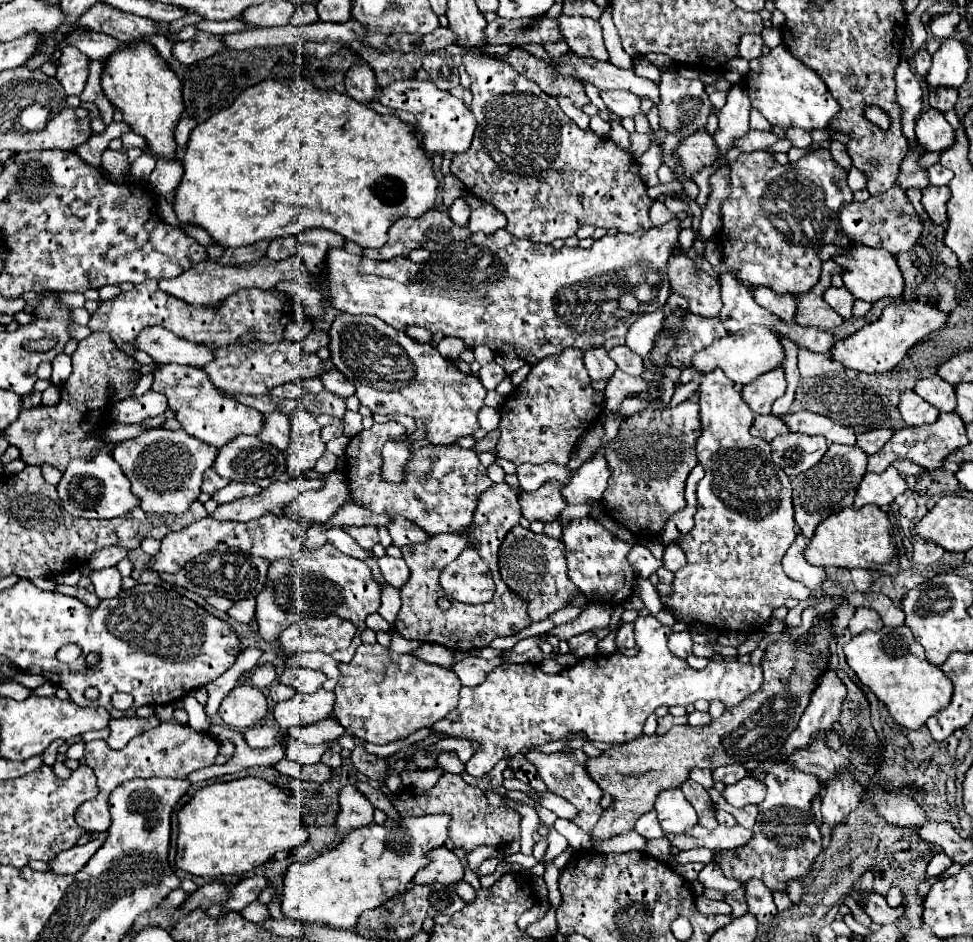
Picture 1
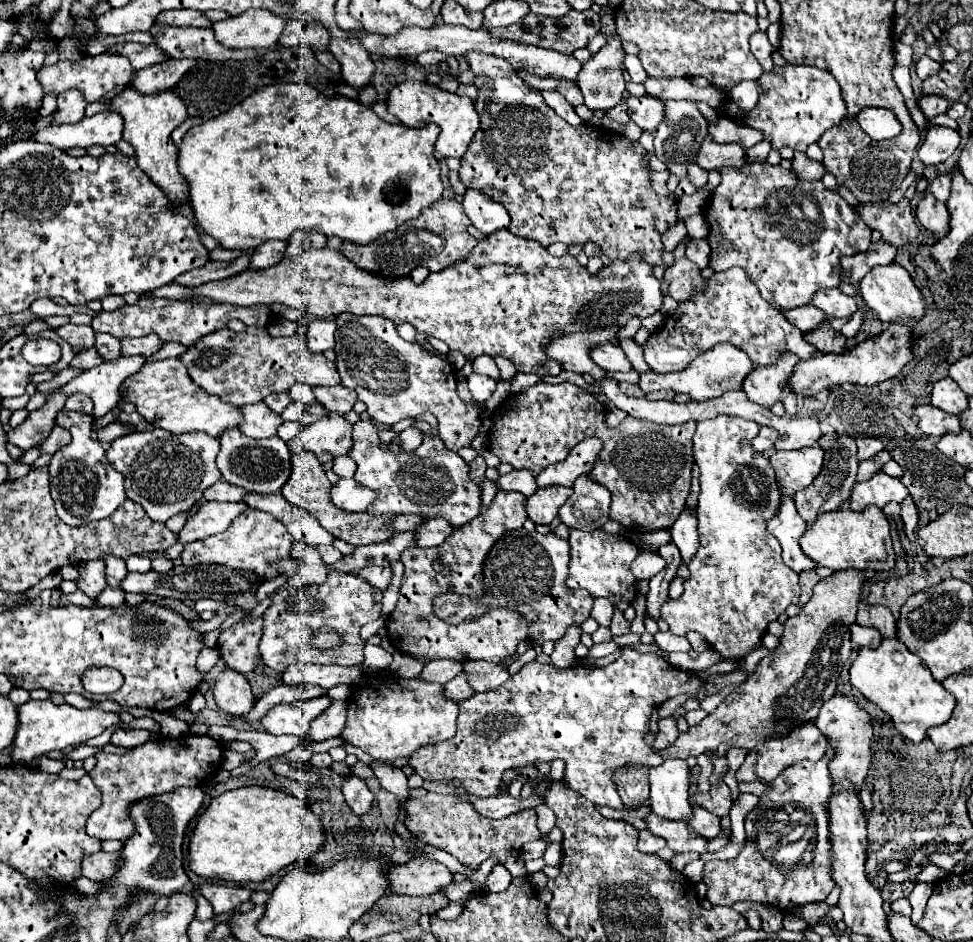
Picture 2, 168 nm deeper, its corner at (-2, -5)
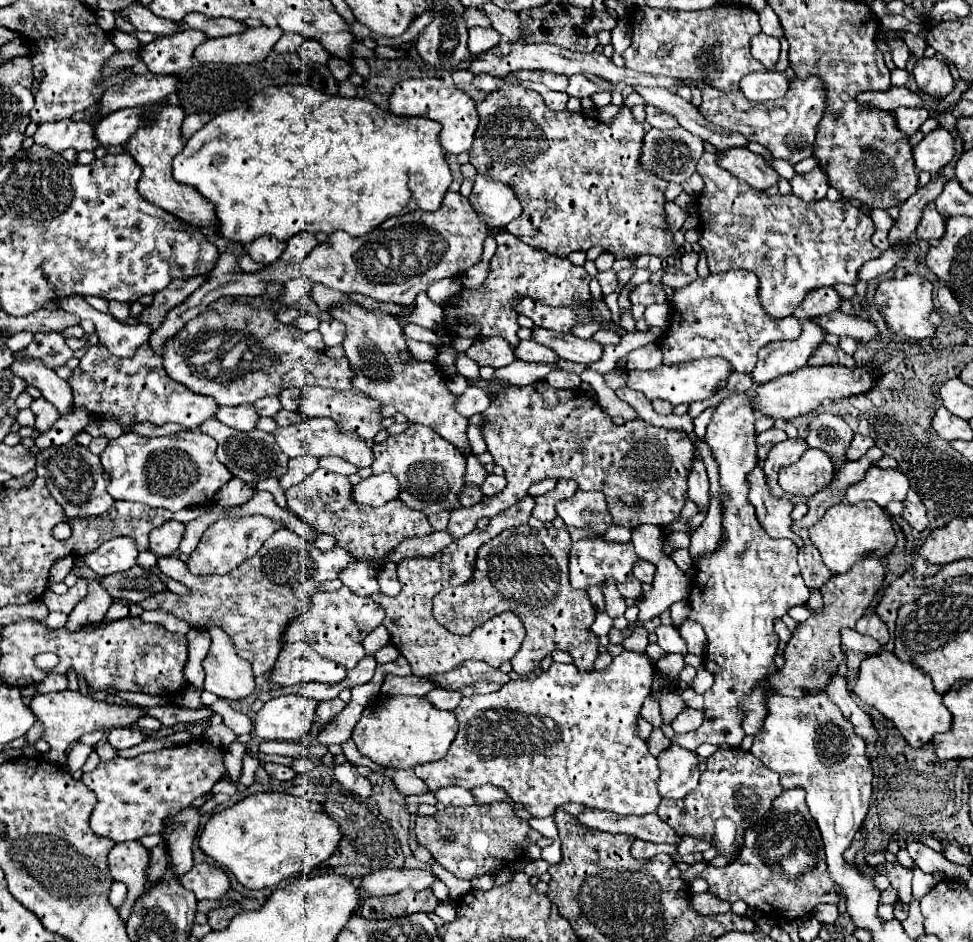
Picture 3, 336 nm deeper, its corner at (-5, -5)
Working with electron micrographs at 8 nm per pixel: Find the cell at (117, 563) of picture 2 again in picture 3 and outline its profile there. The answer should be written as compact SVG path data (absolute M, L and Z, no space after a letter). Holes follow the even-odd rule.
M121 536L121 538L105 542L95 552L81 556L81 560L95 574L109 576L109 574L115 574L115 572L125 572L131 566L135 566L137 554L139 554L137 542L129 536Z

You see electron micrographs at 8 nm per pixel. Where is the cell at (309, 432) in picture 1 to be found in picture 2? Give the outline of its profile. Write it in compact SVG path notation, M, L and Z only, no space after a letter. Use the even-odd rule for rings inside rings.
M300 452L292 458L292 474L288 478L288 482L282 488L282 496L300 506L302 510L306 510L308 514L312 514L322 528L326 528L328 532L332 532L336 538L350 542L354 546L364 546L364 544L378 544L384 542L392 536L392 530L388 526L392 516L368 516L368 514L348 514L348 512L338 512L338 508L334 504L330 504L328 500L328 492L330 492L332 484L328 482L326 474L324 474L324 466L318 462L316 454L312 452Z

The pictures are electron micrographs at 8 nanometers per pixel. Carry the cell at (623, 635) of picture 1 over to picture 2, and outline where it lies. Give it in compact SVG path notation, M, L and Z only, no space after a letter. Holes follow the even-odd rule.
M620 610L614 612L610 630L612 630L612 634L616 634L616 636L620 636L620 634L630 634L630 622L624 618L624 614L622 614Z

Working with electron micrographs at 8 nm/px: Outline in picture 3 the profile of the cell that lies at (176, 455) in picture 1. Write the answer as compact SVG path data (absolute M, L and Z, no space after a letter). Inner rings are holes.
M123 432L111 440L101 454L101 464L111 476L107 492L115 500L141 502L153 508L167 508L171 512L207 506L215 492L233 476L217 460L217 444L203 432L177 432L161 438L145 438L135 432Z

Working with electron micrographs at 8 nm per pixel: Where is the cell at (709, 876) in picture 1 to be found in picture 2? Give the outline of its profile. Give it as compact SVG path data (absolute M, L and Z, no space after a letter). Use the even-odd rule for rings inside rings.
M702 860L690 862L690 864L682 870L682 874L684 874L684 876L688 876L692 882L702 882L702 866L704 866L704 862L702 862Z

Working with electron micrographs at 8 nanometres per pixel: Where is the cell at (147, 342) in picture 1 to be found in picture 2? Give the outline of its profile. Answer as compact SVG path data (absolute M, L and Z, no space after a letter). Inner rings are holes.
M142 336L142 338L128 338L122 340L122 356L144 356L150 358L154 352L162 348L162 340L158 336Z

